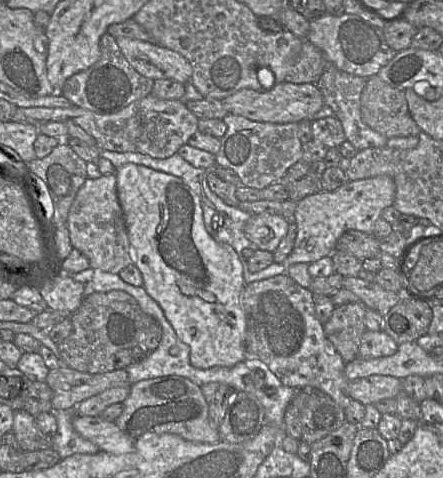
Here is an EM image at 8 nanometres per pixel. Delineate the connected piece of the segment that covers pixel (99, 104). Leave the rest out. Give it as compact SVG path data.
M105 33L99 41L101 51L100 59L87 70L76 73L69 77L60 90L56 90L54 94L61 94L68 99L74 106L78 106L99 114L115 113L134 101L142 99L151 94L154 80L146 78L139 74L124 58L120 49L116 44L116 39Z

